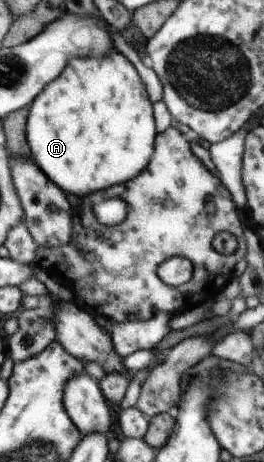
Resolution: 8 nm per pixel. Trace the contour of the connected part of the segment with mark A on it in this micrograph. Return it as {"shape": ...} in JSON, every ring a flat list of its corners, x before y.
{"shape":[[116,48,104,58,70,58,62,74,34,98,27,117,26,137,31,158,67,196,88,196,136,178,150,164,156,139,153,104,134,65]]}

